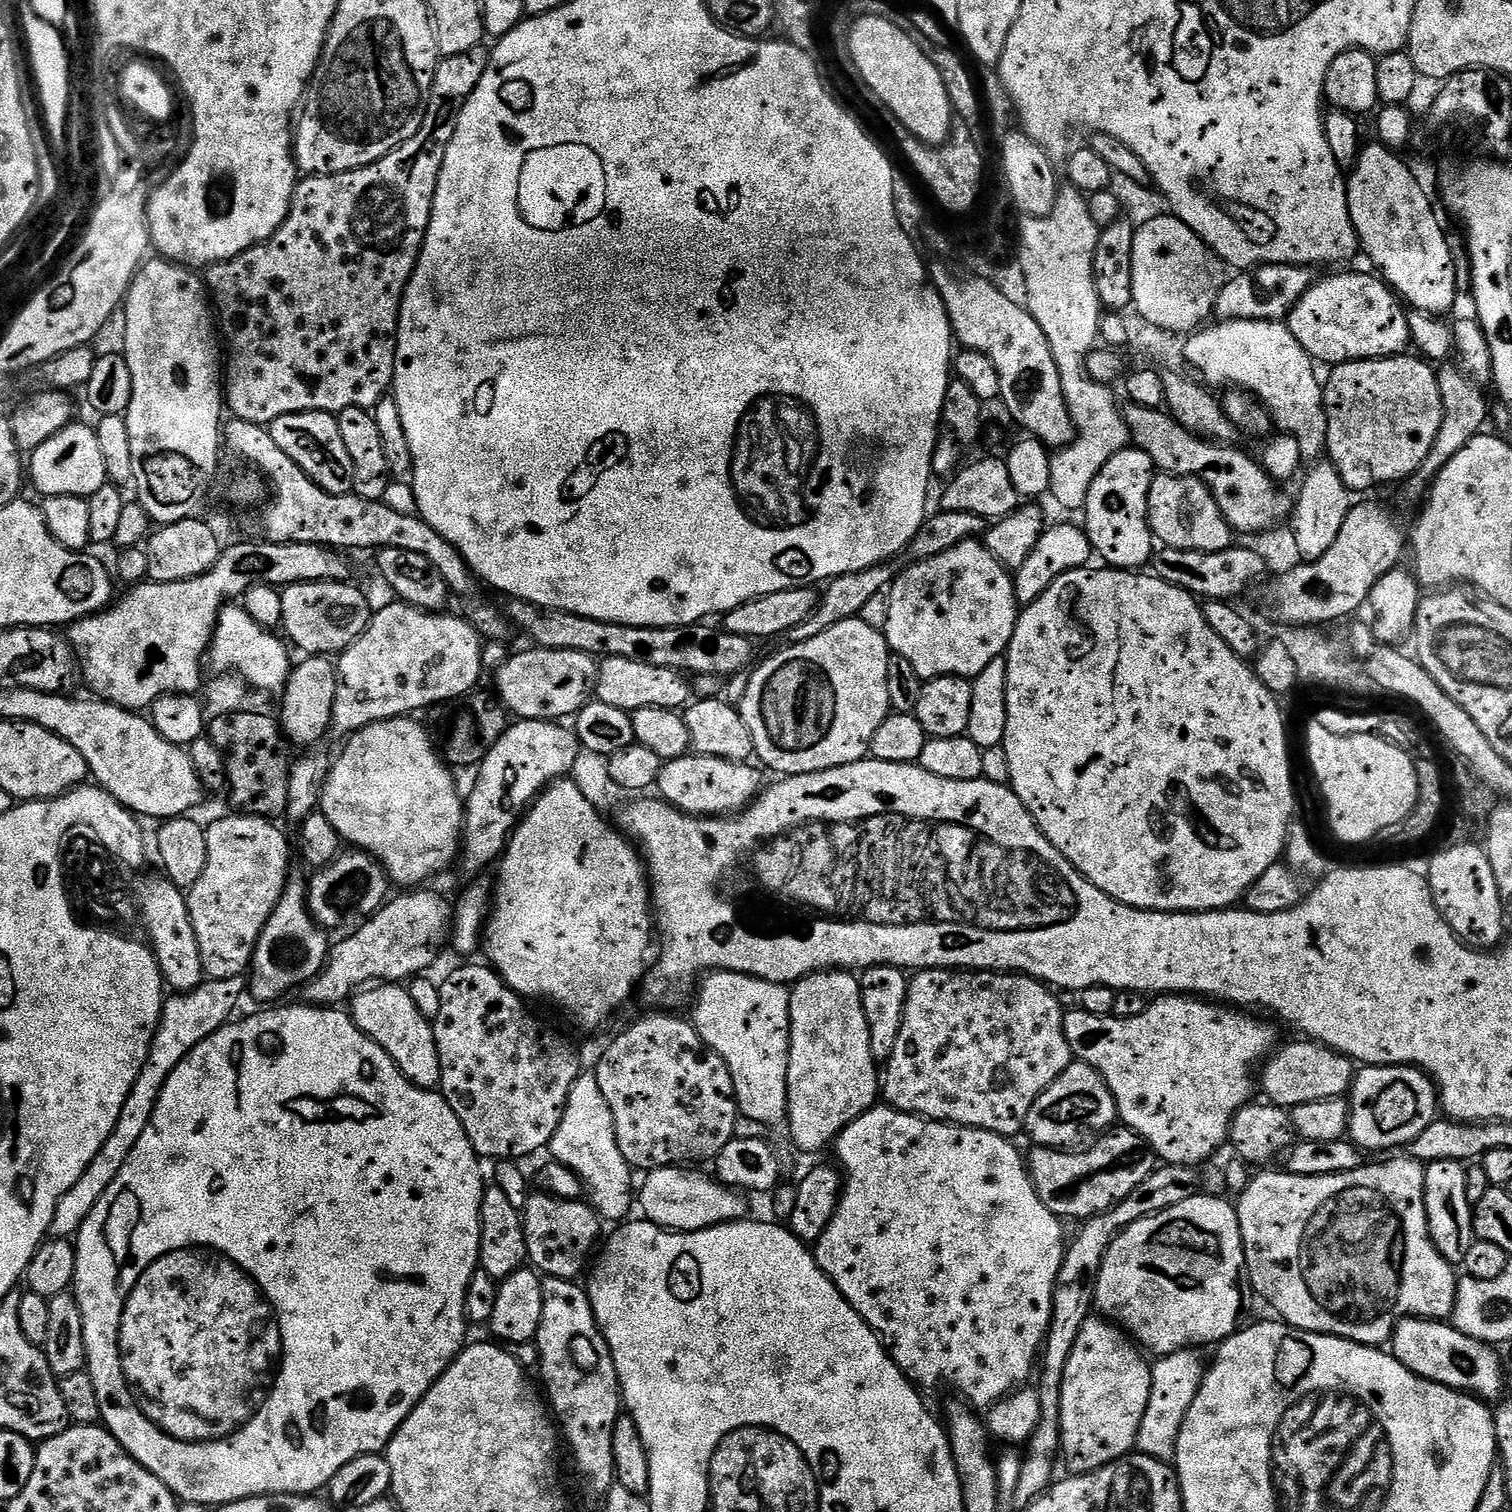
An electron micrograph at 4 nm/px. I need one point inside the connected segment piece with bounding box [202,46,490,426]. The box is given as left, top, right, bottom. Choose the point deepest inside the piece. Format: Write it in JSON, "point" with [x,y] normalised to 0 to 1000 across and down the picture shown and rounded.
{"point":[206,208]}

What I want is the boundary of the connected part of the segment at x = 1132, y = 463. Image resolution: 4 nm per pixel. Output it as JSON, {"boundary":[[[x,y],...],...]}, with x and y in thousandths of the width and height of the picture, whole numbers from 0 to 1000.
{"boundary":[[[743,296],[724,316],[721,327],[716,337],[716,349],[719,352],[724,367],[728,368],[731,374],[739,377],[754,377],[763,368],[763,355],[759,347],[759,327],[763,317],[763,308],[761,300],[755,296]]]}

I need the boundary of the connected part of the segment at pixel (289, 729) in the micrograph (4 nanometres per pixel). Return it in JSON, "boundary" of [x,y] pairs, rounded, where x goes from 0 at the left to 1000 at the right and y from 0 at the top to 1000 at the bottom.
{"boundary":[[[204,434],[198,440],[192,442],[190,452],[187,456],[188,464],[185,466],[184,476],[188,487],[194,493],[206,493],[218,483],[220,478],[220,468],[222,458],[222,440],[216,434]]]}

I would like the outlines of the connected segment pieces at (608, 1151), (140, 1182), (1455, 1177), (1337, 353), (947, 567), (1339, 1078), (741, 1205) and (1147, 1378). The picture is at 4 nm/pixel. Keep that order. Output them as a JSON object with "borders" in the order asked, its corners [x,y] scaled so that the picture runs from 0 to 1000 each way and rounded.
{"borders":[[[[386,708],[380,714],[372,742],[364,753],[362,762],[368,769],[378,773],[388,788],[390,786],[390,796],[400,808],[410,808],[416,805],[415,803],[417,798],[419,798],[419,776],[409,760],[408,751],[406,750],[406,739],[398,721],[396,720],[394,708]]],[[[177,665],[175,669],[169,669],[162,675],[154,674],[147,677],[144,682],[139,684],[110,713],[110,718],[107,718],[107,724],[103,728],[102,737],[99,739],[99,745],[97,745],[94,753],[89,761],[86,761],[86,766],[78,774],[78,779],[70,784],[70,790],[65,792],[62,800],[57,806],[49,818],[50,824],[50,845],[49,856],[54,866],[54,882],[57,885],[57,907],[62,914],[62,922],[65,922],[66,939],[68,944],[89,964],[93,970],[99,972],[116,988],[117,993],[131,993],[136,996],[145,996],[157,993],[163,989],[183,989],[184,988],[197,988],[203,989],[216,985],[217,981],[235,963],[251,962],[257,957],[259,949],[267,942],[268,938],[278,929],[278,925],[291,913],[293,909],[308,891],[307,864],[308,864],[308,853],[311,851],[311,845],[316,840],[317,835],[317,798],[320,792],[321,781],[317,776],[318,765],[315,765],[308,747],[306,747],[306,742],[303,742],[303,737],[298,734],[293,724],[290,722],[277,720],[276,717],[269,714],[265,709],[264,705],[260,702],[249,690],[238,681],[229,669],[222,669],[220,665],[203,665],[204,667],[185,667],[188,665]]],[[[950,767],[942,774],[942,794],[946,819],[961,837],[968,837],[970,828],[975,819],[974,813],[974,800],[975,798],[970,792],[970,776],[971,772],[965,767]]],[[[889,180],[887,183],[871,185],[868,190],[856,202],[851,212],[852,218],[861,226],[861,229],[868,235],[868,239],[874,241],[883,242],[892,241],[894,238],[913,238],[915,235],[928,235],[932,232],[934,219],[931,215],[932,207],[912,182],[904,183],[902,180]]],[[[644,356],[614,370],[601,372],[587,392],[588,410],[584,415],[585,423],[592,433],[599,435],[608,449],[613,451],[621,447],[645,448],[663,435],[671,419],[673,399],[670,379],[663,376],[647,356]]],[[[864,687],[858,687],[858,690],[845,692],[839,699],[832,712],[832,720],[835,727],[847,733],[856,733],[864,729],[885,728],[892,724],[896,714],[896,702],[887,696],[878,693]]],[[[448,771],[446,772],[432,772],[428,776],[426,784],[422,786],[422,799],[423,798],[425,806],[429,807],[436,812],[443,815],[461,815],[465,812],[471,812],[473,810],[483,810],[485,807],[493,806],[495,804],[495,796],[486,786],[481,786],[476,780],[468,778],[466,774],[458,771]]],[[[723,869],[716,877],[702,911],[701,952],[707,974],[723,974],[751,958],[762,916],[762,906],[756,896],[747,882],[735,873]]]]}

